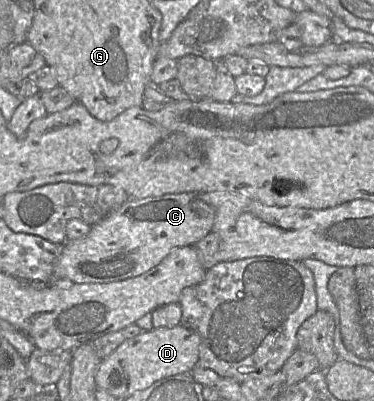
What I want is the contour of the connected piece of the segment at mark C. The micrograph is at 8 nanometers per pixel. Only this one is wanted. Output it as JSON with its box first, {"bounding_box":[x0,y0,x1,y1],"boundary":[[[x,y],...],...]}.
{"bounding_box":[51,193,215,283],"boundary":[[[174,193],[150,196],[143,199],[129,198],[93,225],[88,235],[67,240],[55,267],[55,281],[51,283],[109,283],[139,276],[157,266],[170,252],[179,247],[193,246],[206,237],[213,228],[215,210],[201,200],[200,193]]]}

